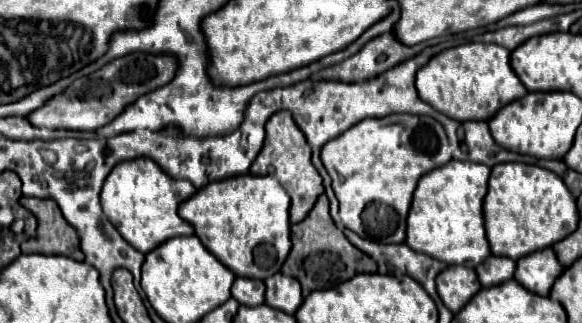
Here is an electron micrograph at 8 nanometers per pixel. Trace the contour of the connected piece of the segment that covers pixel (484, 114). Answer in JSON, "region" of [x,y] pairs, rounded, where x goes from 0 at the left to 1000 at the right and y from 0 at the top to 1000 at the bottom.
{"region":[[[806,130],[747,167],[716,217],[713,241],[713,266],[727,316],[792,378],[840,372],[857,334],[875,322],[875,310],[888,310],[905,285],[875,198],[875,155],[830,130]]]}

